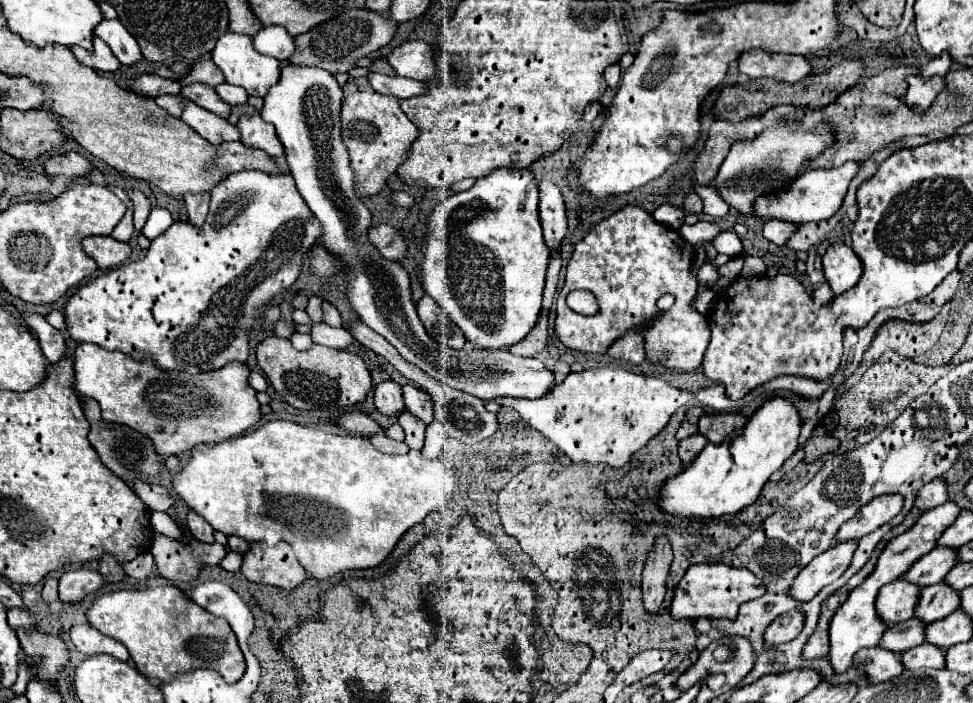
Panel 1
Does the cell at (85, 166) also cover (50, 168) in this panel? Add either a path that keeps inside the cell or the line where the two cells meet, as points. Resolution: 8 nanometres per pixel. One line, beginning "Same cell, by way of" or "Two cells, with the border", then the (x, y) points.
Same cell, by way of (68, 166)

